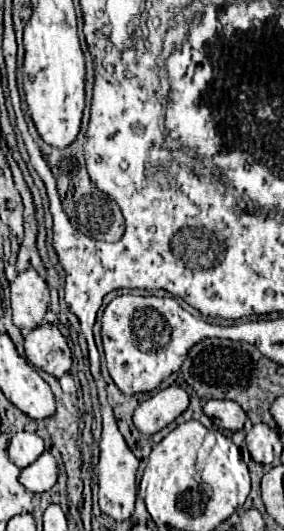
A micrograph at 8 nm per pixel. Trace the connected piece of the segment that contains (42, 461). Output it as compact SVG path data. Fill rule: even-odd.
M44 452L34 464L26 466L20 472L18 480L30 492L40 492L40 494L48 492L58 480L58 468L56 468L54 456L50 452Z

